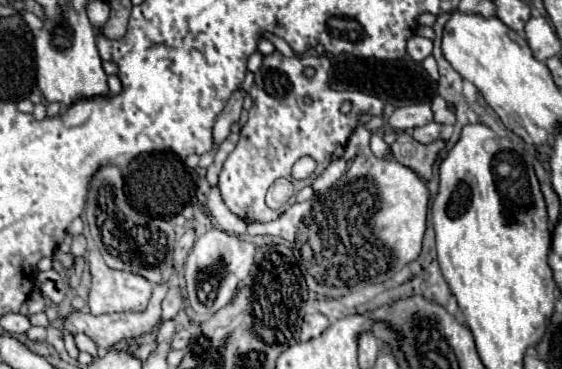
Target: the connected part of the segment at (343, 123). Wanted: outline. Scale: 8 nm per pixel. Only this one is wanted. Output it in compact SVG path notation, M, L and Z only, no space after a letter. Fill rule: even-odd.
M275 53L275 55L267 55L259 73L255 73L255 83L249 91L249 95L253 99L253 105L249 109L249 119L243 125L239 141L237 141L235 149L229 153L229 157L223 165L223 171L219 175L219 183L217 183L225 205L231 209L231 213L241 217L243 221L247 221L247 223L267 223L267 221L277 219L279 209L273 211L265 205L265 193L267 193L269 185L279 177L291 179L291 167L303 155L311 155L319 165L317 165L315 175L311 179L293 181L295 191L303 189L305 185L311 185L333 159L339 159L343 155L347 139L353 133L353 129L357 127L357 115L359 113L371 113L371 115L383 113L383 103L377 97L371 97L371 95L365 95L365 93L359 93L359 91L345 91L345 93L333 91L327 85L327 71L329 71L329 59L325 55L321 55L321 57L283 57L283 55ZM307 67L315 69L313 77L305 75ZM305 97L311 97L313 103L305 105L303 103ZM345 101L351 103L349 115L341 113L341 103L345 103Z

